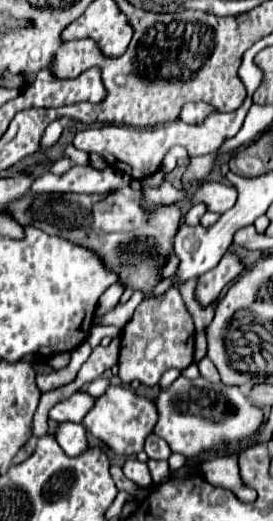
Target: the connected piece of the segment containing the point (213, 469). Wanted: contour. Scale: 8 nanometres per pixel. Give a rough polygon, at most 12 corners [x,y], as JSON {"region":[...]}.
{"region":[[237,455],[201,464],[203,478],[245,503],[257,493],[239,478]]}

